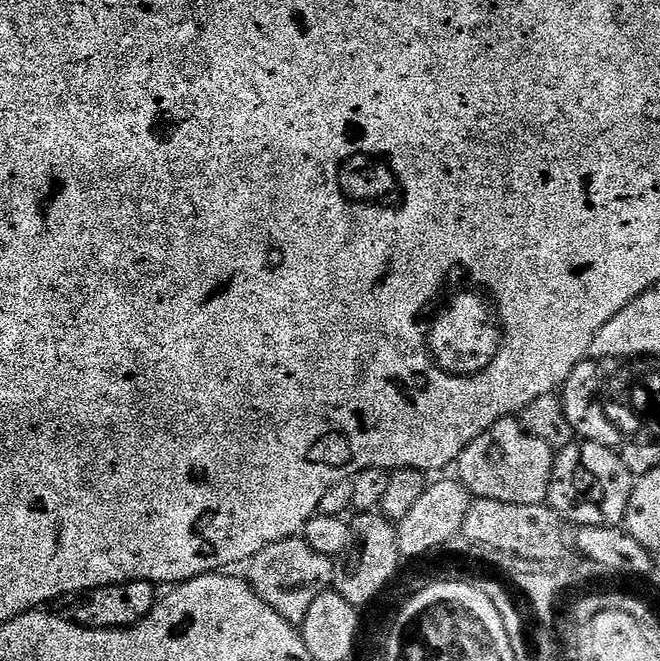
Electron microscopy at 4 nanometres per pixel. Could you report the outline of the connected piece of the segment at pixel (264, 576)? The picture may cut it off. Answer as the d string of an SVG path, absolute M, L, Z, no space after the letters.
M289 538L267 544L247 565L246 579L256 593L293 626L303 625L314 598L329 591L334 580L333 557L318 554L303 538Z

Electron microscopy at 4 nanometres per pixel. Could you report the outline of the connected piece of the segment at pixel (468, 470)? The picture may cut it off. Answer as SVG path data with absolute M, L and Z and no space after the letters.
M516 418L499 420L460 453L458 479L476 498L494 498L498 502L542 504L547 501L552 481L554 449L531 436Z

